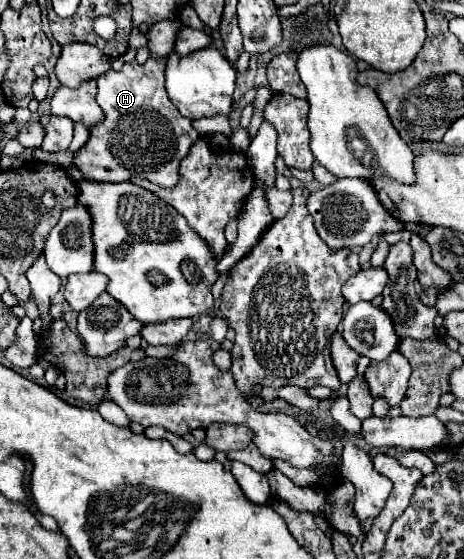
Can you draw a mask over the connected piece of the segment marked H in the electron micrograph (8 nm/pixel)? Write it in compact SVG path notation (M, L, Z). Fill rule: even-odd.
M149 57L143 65L131 61L119 71L111 69L97 79L97 101L105 111L105 121L91 129L87 145L75 153L75 165L87 179L99 183L123 183L131 177L141 177L159 187L175 187L179 183L179 165L189 153L189 147L197 141L199 131L191 125L191 119L183 117L169 101L165 93L165 63L165 57Z

